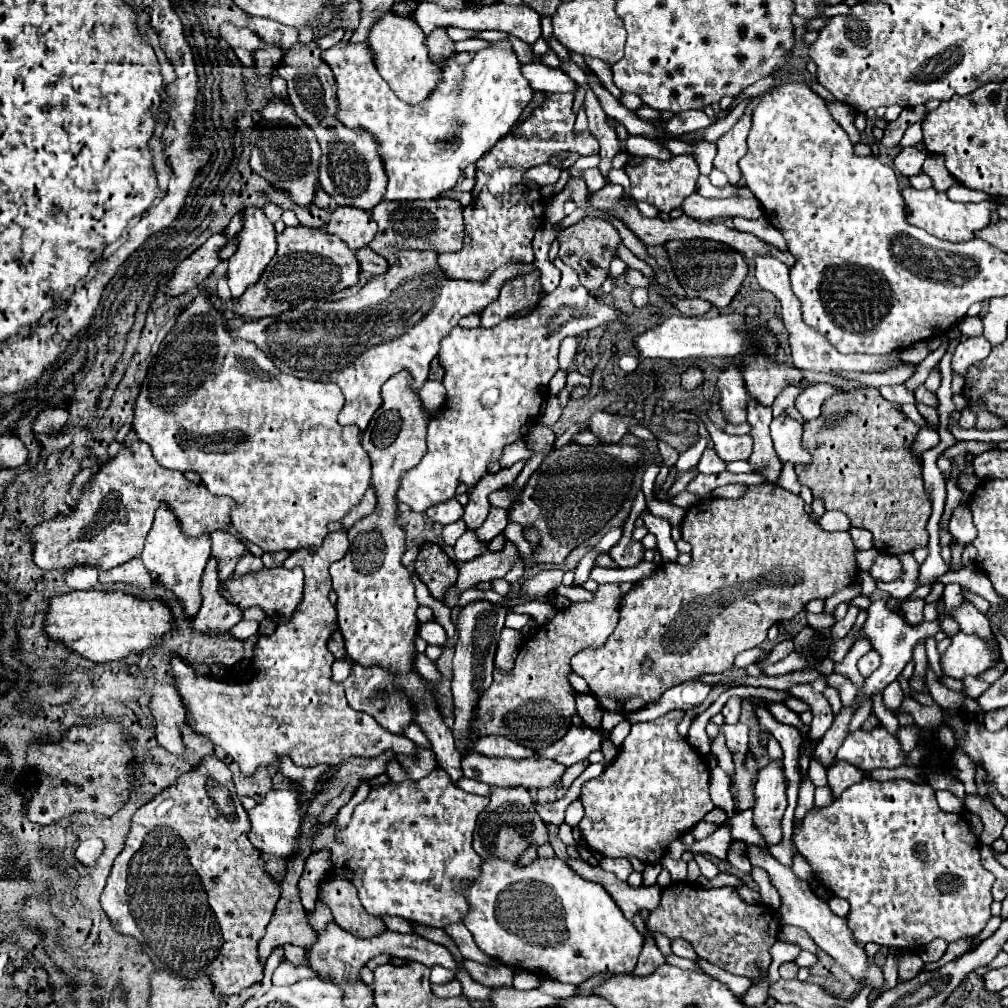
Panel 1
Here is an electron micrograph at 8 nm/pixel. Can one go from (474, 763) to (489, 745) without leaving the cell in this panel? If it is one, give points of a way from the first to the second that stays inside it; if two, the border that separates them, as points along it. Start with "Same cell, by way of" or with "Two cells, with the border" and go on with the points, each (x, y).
Two cells, with the border (472, 751), (478, 752), (479, 754), (484, 754), (485, 756), (507, 757), (515, 760), (529, 759), (536, 755)

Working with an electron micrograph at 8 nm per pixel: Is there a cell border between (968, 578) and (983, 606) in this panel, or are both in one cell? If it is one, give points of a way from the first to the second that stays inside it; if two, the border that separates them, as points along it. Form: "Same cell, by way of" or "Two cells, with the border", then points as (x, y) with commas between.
Two cells, with the border (962, 587), (965, 588), (965, 590), (972, 592), (973, 594), (982, 596), (991, 605)

